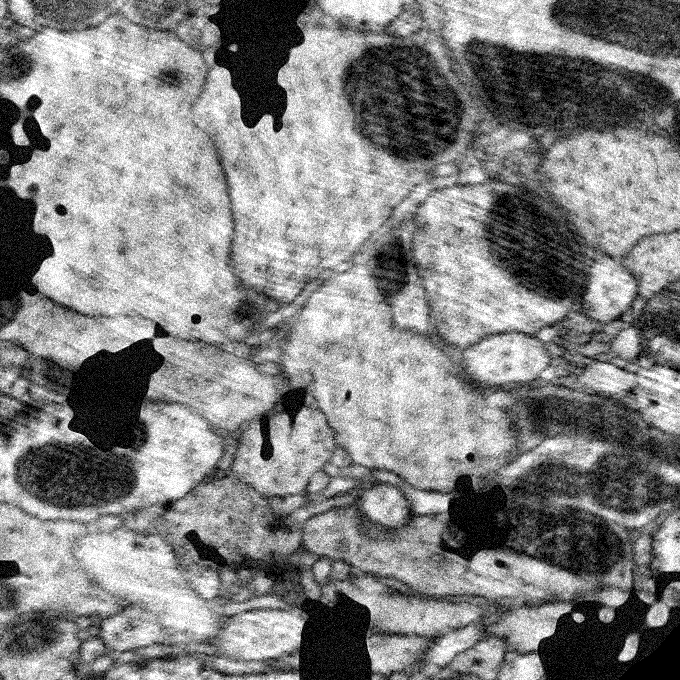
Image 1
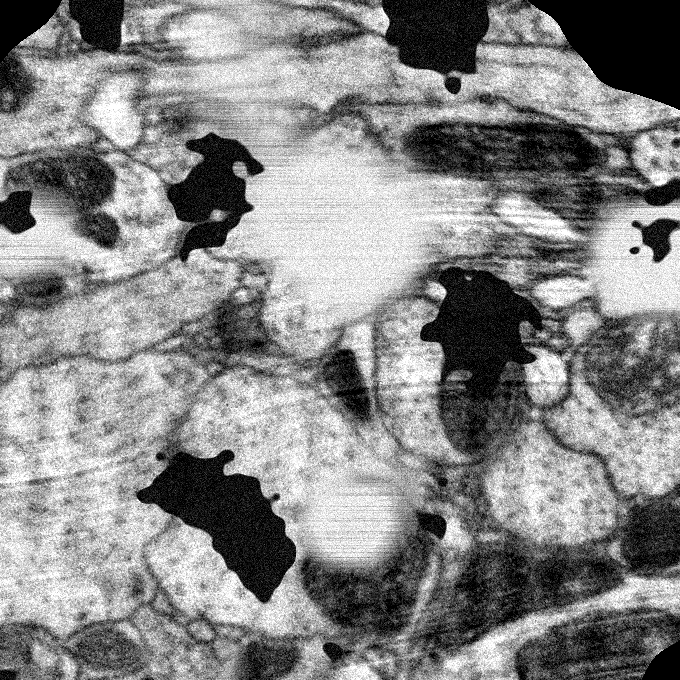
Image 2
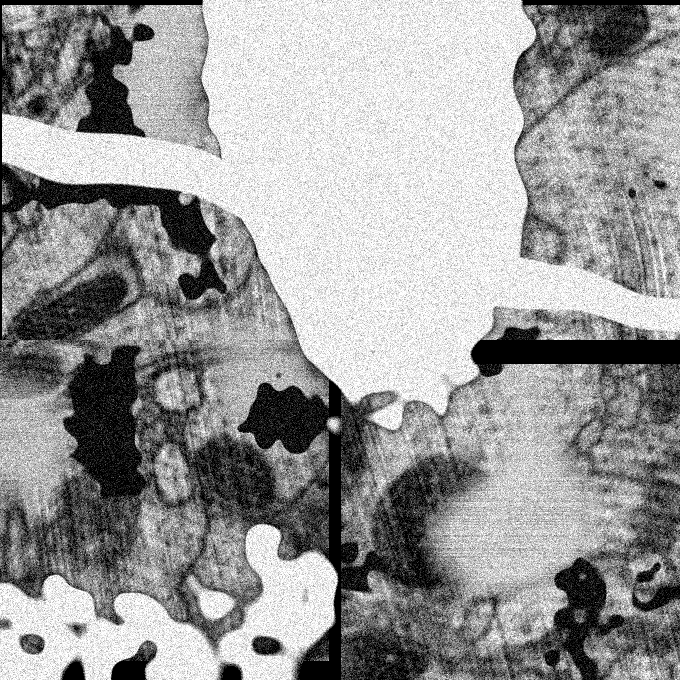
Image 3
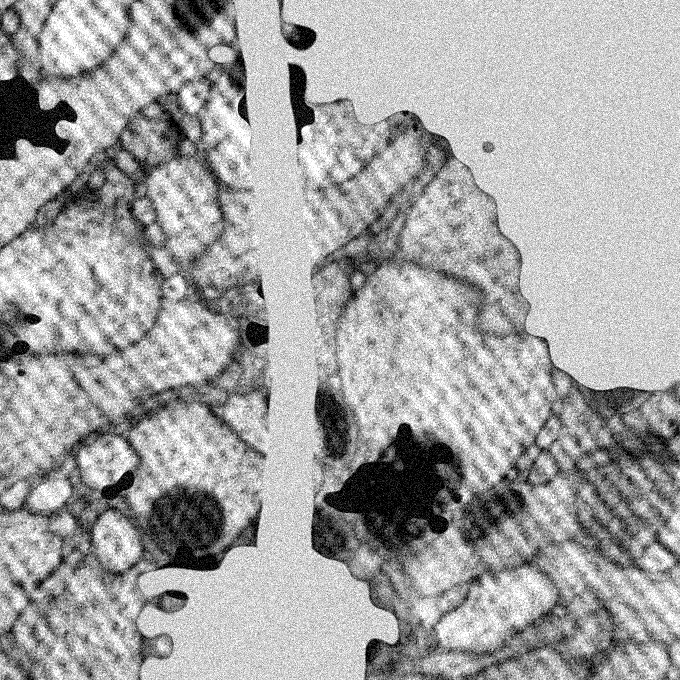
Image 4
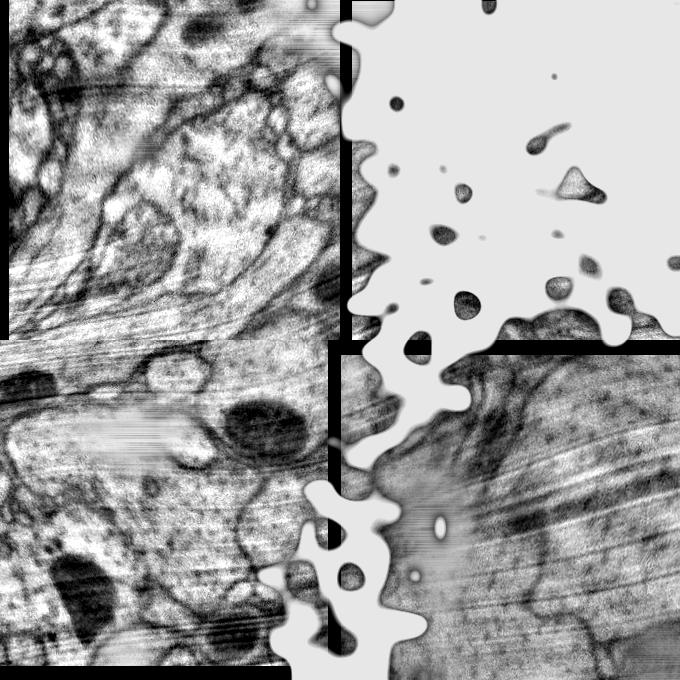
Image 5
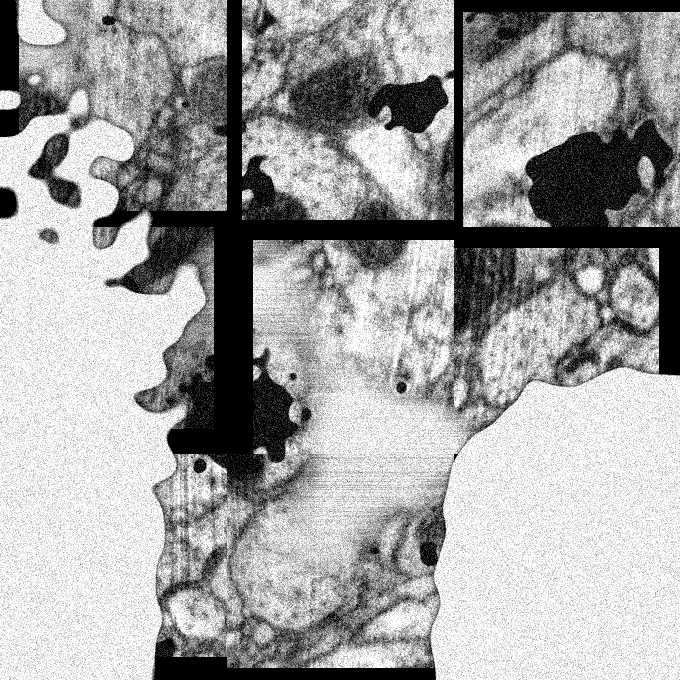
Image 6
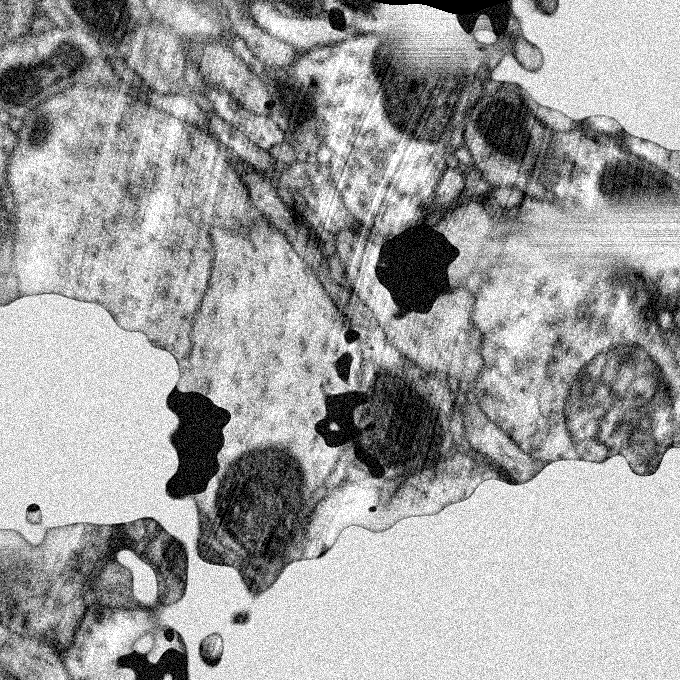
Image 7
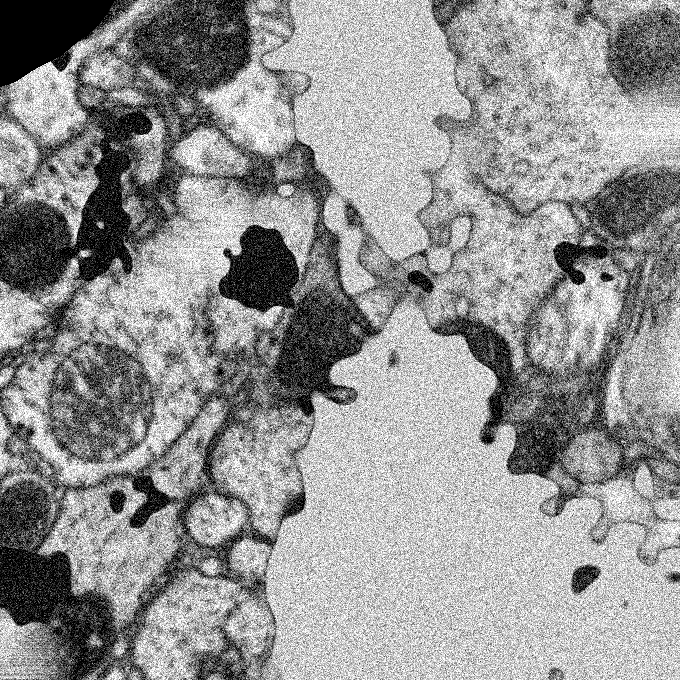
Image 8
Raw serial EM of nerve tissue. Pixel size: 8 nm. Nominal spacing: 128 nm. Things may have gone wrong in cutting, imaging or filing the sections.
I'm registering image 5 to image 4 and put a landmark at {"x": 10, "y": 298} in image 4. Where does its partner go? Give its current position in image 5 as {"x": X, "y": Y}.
{"x": 140, "y": 228}

